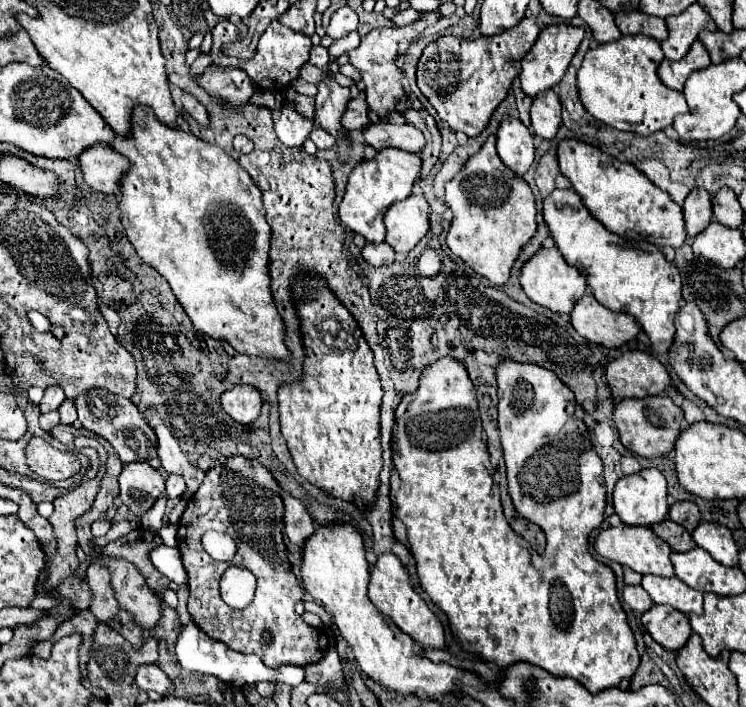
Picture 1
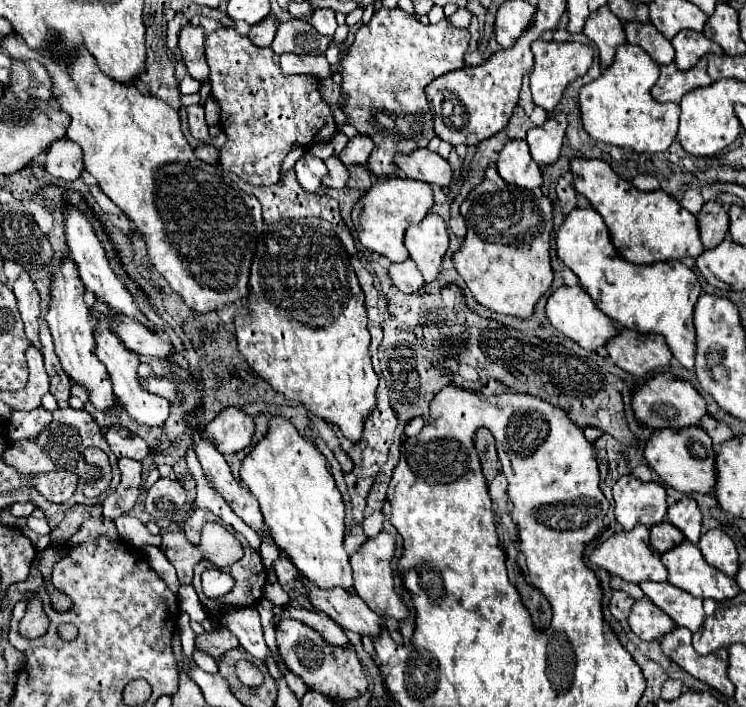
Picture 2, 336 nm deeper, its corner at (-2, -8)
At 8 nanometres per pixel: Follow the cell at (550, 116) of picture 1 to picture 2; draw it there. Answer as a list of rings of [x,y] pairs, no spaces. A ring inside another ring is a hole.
[[[558,114],[546,120],[546,124],[528,130],[528,146],[536,164],[548,166],[558,160],[566,136],[566,126],[566,114]]]

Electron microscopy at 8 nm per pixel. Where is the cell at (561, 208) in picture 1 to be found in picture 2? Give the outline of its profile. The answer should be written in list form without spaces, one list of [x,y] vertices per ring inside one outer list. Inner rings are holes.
[[[574,208],[560,230],[556,232],[558,258],[580,278],[582,288],[590,294],[594,304],[612,320],[628,330],[642,334],[662,334],[674,358],[688,370],[694,368],[696,332],[694,306],[702,292],[698,276],[680,260],[656,264],[632,264],[616,254],[602,216],[592,208]]]

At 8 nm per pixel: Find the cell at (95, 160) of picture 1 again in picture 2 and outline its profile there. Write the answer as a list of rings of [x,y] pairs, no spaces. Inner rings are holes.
[[[54,140],[44,154],[44,168],[64,182],[74,182],[84,170],[80,146],[68,140]]]

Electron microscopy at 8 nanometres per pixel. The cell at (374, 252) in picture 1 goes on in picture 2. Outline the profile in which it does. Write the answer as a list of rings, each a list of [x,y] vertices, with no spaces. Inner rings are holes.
[[[406,260],[400,264],[392,264],[388,270],[394,286],[404,292],[404,294],[412,294],[418,292],[424,286],[424,278],[418,270],[418,266],[414,264],[414,260]]]

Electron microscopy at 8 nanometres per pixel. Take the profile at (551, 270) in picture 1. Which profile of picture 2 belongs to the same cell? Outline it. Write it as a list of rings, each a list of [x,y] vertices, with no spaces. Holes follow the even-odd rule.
[[[562,286],[558,290],[552,292],[552,296],[548,298],[548,304],[546,304],[546,314],[552,322],[552,326],[556,330],[560,330],[564,336],[568,336],[570,340],[578,342],[584,350],[600,350],[602,346],[608,344],[610,338],[614,338],[618,332],[616,332],[616,326],[614,322],[602,314],[602,310],[598,310],[592,302],[592,298],[584,292],[584,288],[568,288],[568,286]]]

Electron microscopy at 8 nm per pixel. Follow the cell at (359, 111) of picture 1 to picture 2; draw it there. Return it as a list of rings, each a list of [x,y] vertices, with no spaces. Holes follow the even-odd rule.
[[[356,136],[356,138],[348,140],[346,148],[340,152],[338,158],[342,160],[344,166],[352,166],[352,164],[364,166],[366,160],[368,160],[368,156],[370,156],[370,152],[372,152],[372,142],[370,142],[370,138],[360,138],[360,136]]]

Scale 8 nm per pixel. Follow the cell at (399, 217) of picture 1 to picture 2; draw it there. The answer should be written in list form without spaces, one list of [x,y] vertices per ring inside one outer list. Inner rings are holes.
[[[430,212],[422,222],[410,226],[406,230],[404,244],[410,252],[410,258],[420,268],[424,280],[432,282],[442,270],[442,258],[450,244],[442,216]]]

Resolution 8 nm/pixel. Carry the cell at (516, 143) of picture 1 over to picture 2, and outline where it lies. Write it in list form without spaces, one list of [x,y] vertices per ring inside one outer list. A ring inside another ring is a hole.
[[[524,140],[508,142],[498,156],[496,168],[498,174],[504,178],[504,182],[512,186],[526,190],[534,190],[542,186],[542,172],[538,164],[530,158],[530,150]]]

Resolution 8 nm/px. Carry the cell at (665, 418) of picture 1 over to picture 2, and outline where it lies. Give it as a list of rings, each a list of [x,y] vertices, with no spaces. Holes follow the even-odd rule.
[[[700,426],[686,430],[656,430],[644,448],[644,456],[660,478],[678,492],[712,494],[716,486],[716,452],[712,438]]]

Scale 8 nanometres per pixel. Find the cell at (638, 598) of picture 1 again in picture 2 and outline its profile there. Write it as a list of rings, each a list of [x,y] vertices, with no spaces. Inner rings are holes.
[[[614,590],[608,608],[610,608],[610,612],[612,612],[612,616],[614,616],[616,620],[626,620],[628,614],[630,614],[632,604],[634,604],[634,600],[632,600],[626,592],[622,592],[622,590]]]

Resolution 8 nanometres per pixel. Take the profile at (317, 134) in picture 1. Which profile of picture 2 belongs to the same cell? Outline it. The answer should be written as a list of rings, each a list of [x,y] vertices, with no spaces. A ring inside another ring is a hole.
[[[330,156],[324,164],[328,166],[328,176],[324,176],[322,184],[328,186],[328,188],[344,188],[346,182],[348,182],[346,166],[342,166],[336,156]]]

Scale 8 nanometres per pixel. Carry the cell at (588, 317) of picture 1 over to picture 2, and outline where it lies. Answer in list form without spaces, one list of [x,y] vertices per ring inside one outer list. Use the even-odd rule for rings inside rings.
[[[622,330],[606,346],[608,356],[622,370],[642,378],[652,370],[668,368],[672,352],[662,334],[640,334]]]

